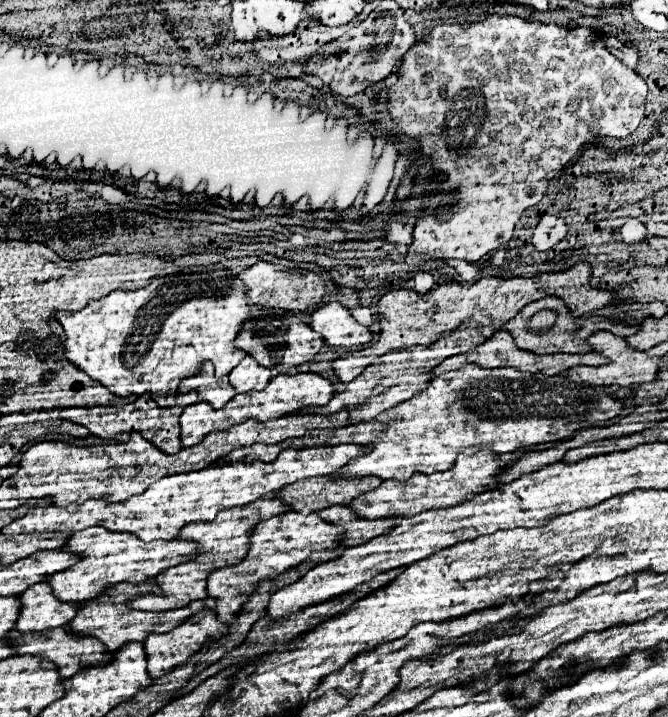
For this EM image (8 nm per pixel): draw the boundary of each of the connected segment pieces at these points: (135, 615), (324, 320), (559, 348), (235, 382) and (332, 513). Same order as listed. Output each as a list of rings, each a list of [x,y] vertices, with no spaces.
[[[142,582],[142,584],[114,584],[108,586],[100,596],[92,598],[92,600],[84,600],[78,604],[78,612],[74,616],[74,620],[70,620],[66,624],[66,628],[70,628],[70,632],[74,634],[82,634],[82,636],[94,636],[98,638],[104,646],[106,652],[116,652],[124,642],[144,642],[146,636],[150,632],[170,632],[172,628],[176,628],[176,624],[180,624],[182,620],[186,620],[188,616],[192,616],[194,612],[198,612],[200,608],[214,608],[214,600],[206,598],[206,600],[194,600],[184,608],[178,610],[168,610],[168,612],[140,612],[140,610],[132,610],[124,604],[124,600],[132,598],[132,594],[148,594],[148,592],[158,592],[158,588],[150,582]]]
[[[338,302],[320,306],[310,316],[310,326],[324,338],[326,344],[336,348],[358,348],[372,340],[372,332],[358,324]]]
[[[546,296],[538,302],[530,302],[516,314],[516,318],[506,322],[506,330],[512,334],[516,346],[522,348],[522,350],[536,352],[536,354],[554,354],[554,352],[582,354],[582,352],[590,352],[586,338],[592,334],[592,326],[588,322],[586,322],[586,326],[582,326],[574,332],[554,332],[554,330],[550,330],[550,332],[544,332],[544,334],[534,334],[534,332],[526,330],[526,320],[530,316],[534,316],[536,312],[540,312],[542,308],[546,308],[548,298],[552,298],[556,302],[554,296]]]
[[[246,356],[230,374],[230,384],[236,388],[236,392],[250,392],[250,390],[262,390],[270,382],[272,374],[268,368],[262,368],[256,364],[252,356]]]
[[[336,505],[324,508],[317,512],[320,518],[328,520],[328,522],[346,522],[346,520],[354,520],[358,518],[348,506]]]

